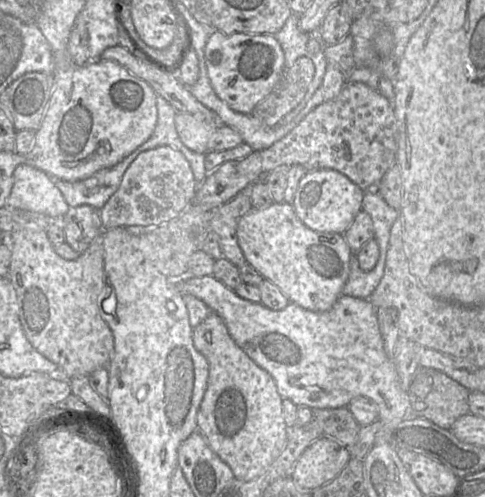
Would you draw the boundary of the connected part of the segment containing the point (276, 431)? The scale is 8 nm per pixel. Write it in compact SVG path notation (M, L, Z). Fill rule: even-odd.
M212 312L193 328L193 344L209 366L207 388L197 415L198 430L212 450L231 468L236 479L253 480L264 474L286 448L287 425L283 416L283 398L272 376L235 343L217 313Z

